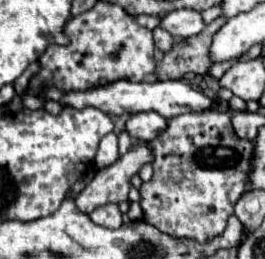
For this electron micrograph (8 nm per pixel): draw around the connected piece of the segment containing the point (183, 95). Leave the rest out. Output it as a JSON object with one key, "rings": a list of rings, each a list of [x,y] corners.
{"rings":[[[119,80],[107,86],[99,86],[99,88],[91,88],[85,92],[69,92],[63,94],[53,86],[47,86],[43,90],[43,100],[57,100],[63,106],[69,104],[73,108],[85,108],[85,106],[95,106],[99,110],[103,110],[105,114],[137,114],[137,112],[159,112],[165,118],[175,118],[187,112],[199,112],[205,108],[211,108],[213,102],[199,90],[191,88],[189,84],[185,84],[183,80],[167,80],[167,82],[129,82],[129,80]]]}

